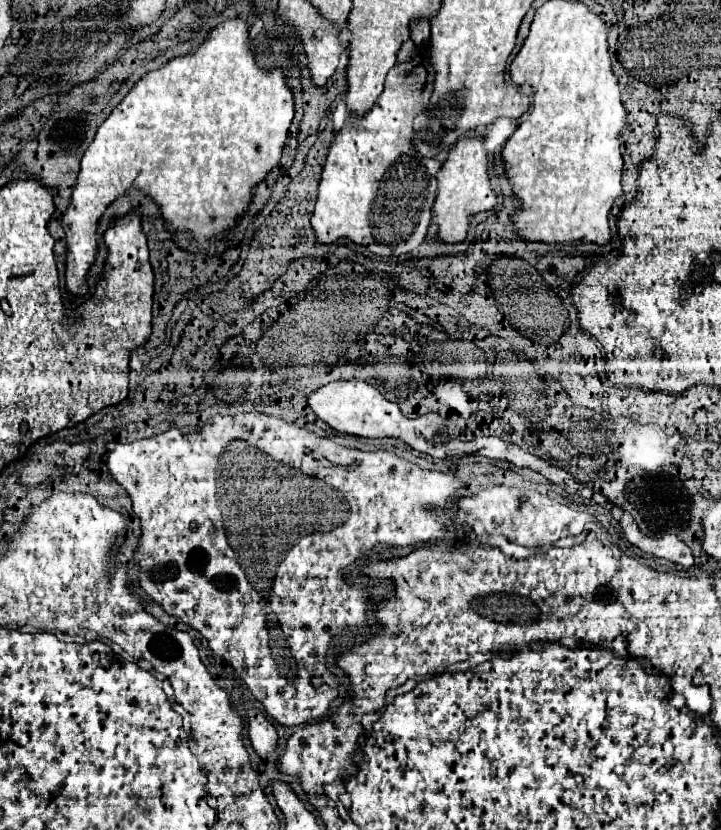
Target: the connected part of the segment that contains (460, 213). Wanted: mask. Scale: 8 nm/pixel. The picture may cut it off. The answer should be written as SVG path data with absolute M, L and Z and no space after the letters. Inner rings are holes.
M464 136L456 142L454 148L448 152L448 160L442 164L438 172L438 196L432 206L432 214L436 216L436 238L446 244L464 242L468 234L466 216L472 216L476 212L486 212L496 206L496 194L490 188L490 170L492 162L488 160L488 152L484 150L484 138L482 136Z

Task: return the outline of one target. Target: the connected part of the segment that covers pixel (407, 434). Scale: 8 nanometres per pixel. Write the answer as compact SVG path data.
M362 380L330 382L314 390L312 396L308 398L308 404L318 418L322 418L332 430L340 434L352 434L352 436L364 436L364 438L398 438L410 448L436 458L454 456L454 446L450 448L448 444L436 444L434 440L436 432L440 432L440 426L442 426L442 418L438 414L426 414L410 420L400 412L398 404L382 398L382 394L374 386Z

